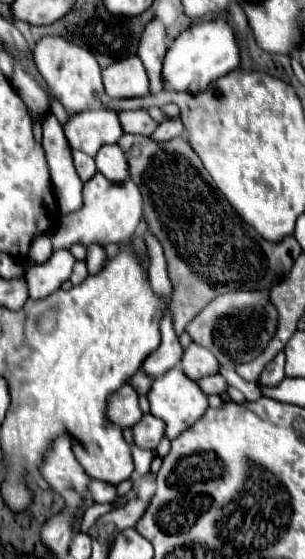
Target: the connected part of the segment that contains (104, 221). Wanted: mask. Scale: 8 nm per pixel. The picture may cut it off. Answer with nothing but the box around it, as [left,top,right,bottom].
[50,172,142,250]

